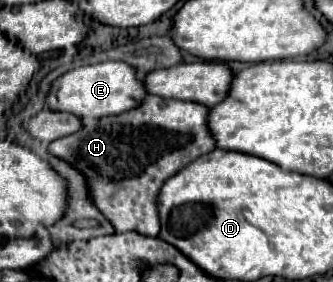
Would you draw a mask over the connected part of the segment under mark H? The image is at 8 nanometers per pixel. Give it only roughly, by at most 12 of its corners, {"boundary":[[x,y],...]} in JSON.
{"boundary":[[148,95],[52,141],[116,233],[216,149],[206,105]]}

